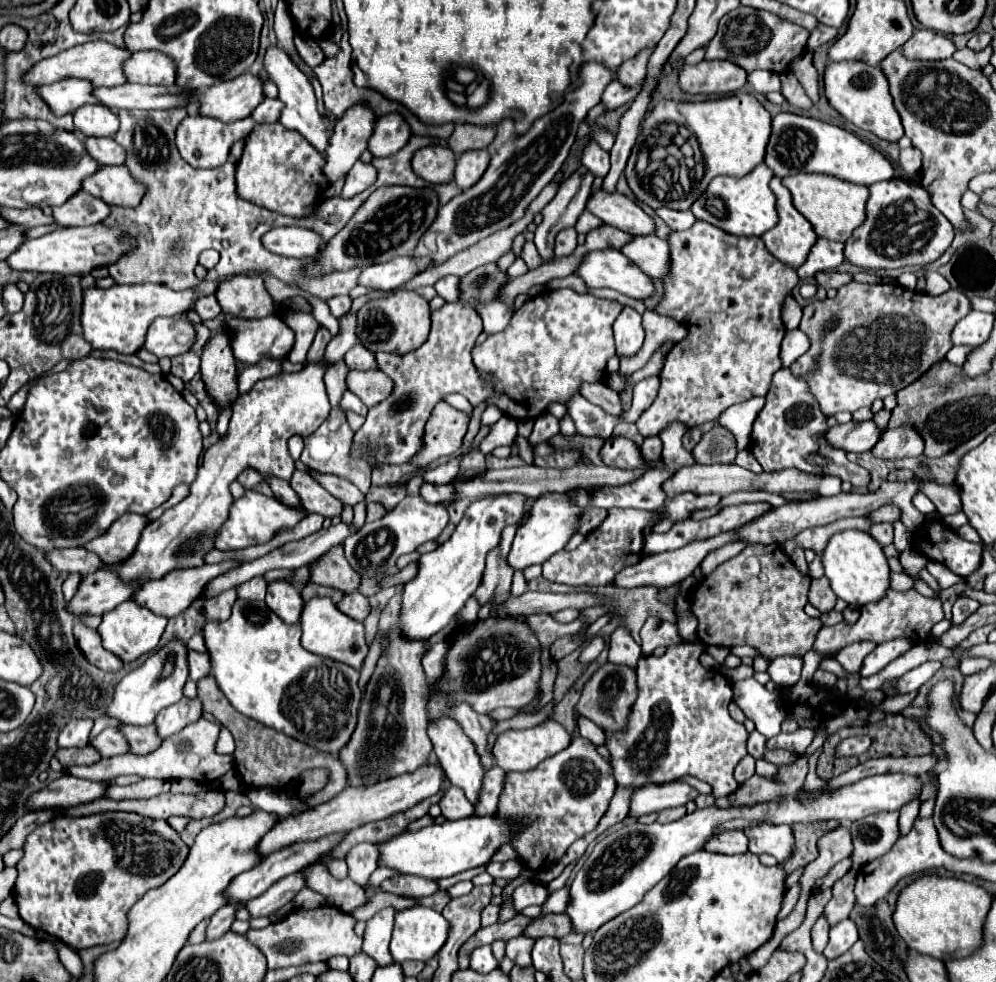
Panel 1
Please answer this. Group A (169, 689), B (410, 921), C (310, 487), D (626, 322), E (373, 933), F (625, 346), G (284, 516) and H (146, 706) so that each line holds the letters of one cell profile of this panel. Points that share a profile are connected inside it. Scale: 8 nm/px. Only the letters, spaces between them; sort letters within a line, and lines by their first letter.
A H
B
C
D F
E
G

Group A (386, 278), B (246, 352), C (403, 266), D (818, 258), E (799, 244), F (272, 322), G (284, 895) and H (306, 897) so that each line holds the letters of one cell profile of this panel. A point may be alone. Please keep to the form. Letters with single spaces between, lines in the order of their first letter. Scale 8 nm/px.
A C
B F
D
E
G
H

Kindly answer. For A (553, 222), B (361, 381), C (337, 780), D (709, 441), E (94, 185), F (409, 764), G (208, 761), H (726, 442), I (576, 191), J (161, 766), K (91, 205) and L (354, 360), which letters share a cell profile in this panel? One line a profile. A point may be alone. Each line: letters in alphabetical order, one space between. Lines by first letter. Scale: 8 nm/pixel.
A I
B
C
D H
E
F
G J
K
L

